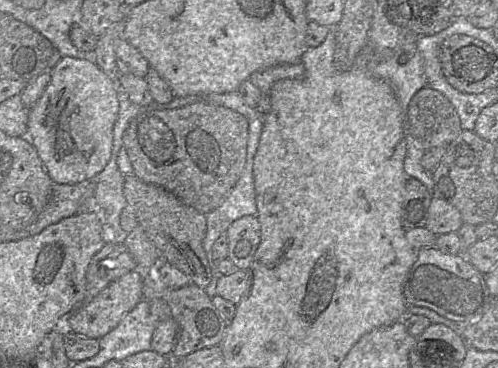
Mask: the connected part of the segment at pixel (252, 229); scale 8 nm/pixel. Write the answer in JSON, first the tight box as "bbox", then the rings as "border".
{"bbox":[227,215,261,270],"border":[[[247,215],[235,220],[227,229],[228,259],[238,269],[247,270],[261,242],[261,225],[256,216]]]}

